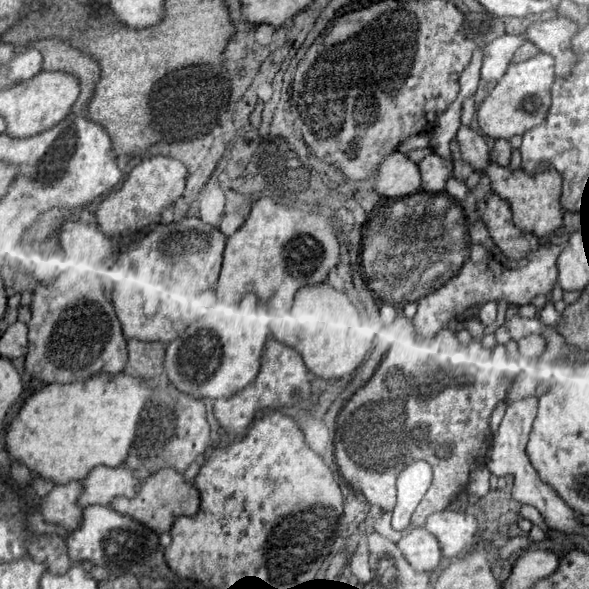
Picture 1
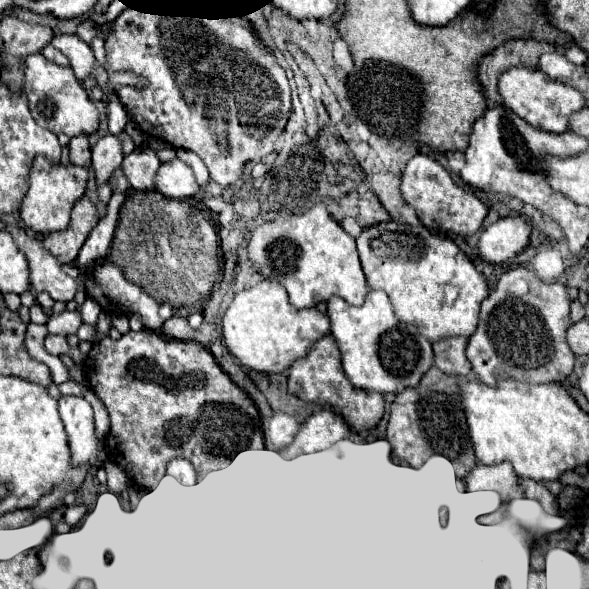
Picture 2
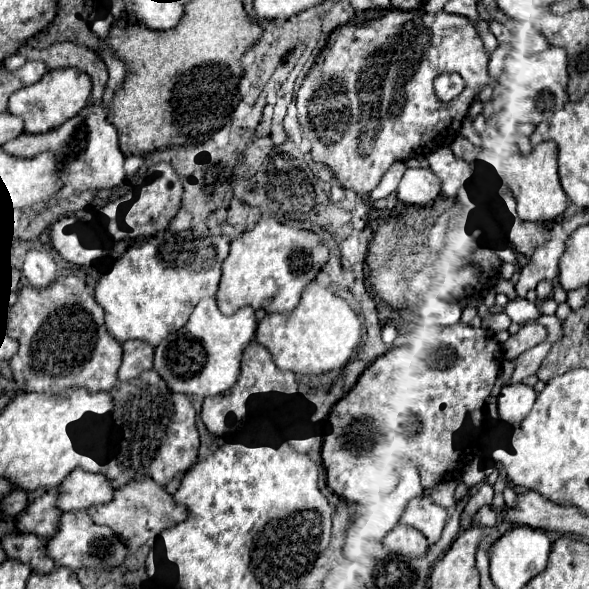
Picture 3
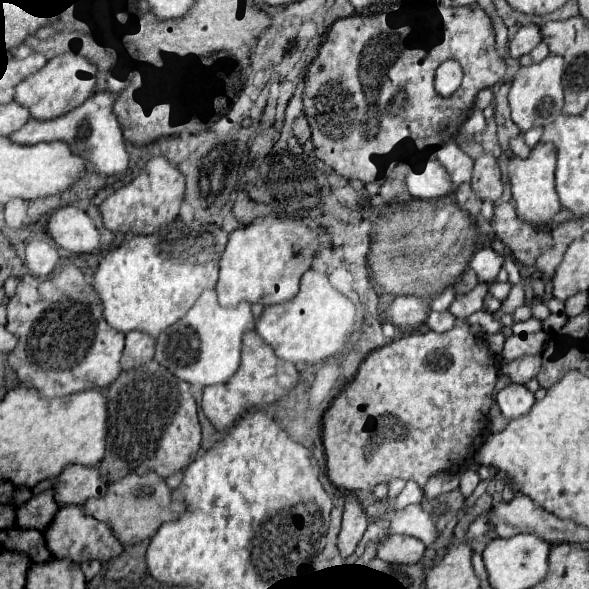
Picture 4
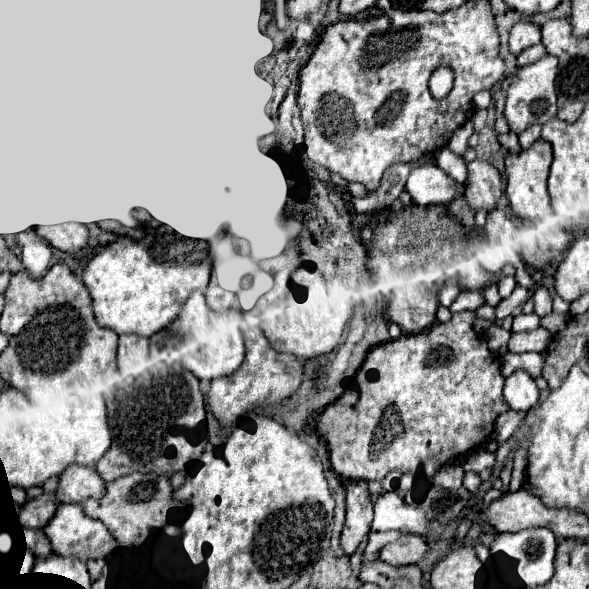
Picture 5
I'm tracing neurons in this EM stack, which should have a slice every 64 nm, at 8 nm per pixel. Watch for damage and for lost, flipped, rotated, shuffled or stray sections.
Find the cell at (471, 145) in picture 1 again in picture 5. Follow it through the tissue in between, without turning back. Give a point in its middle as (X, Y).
(483, 188)

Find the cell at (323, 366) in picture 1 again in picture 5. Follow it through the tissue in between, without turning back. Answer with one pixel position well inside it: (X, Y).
(309, 322)

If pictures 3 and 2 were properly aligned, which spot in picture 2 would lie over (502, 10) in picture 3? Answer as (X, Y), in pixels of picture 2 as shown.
(85, 3)

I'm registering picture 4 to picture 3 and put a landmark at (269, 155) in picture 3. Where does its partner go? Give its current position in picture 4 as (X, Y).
(271, 148)

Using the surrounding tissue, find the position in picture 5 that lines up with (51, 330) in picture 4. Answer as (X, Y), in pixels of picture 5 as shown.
(45, 332)

